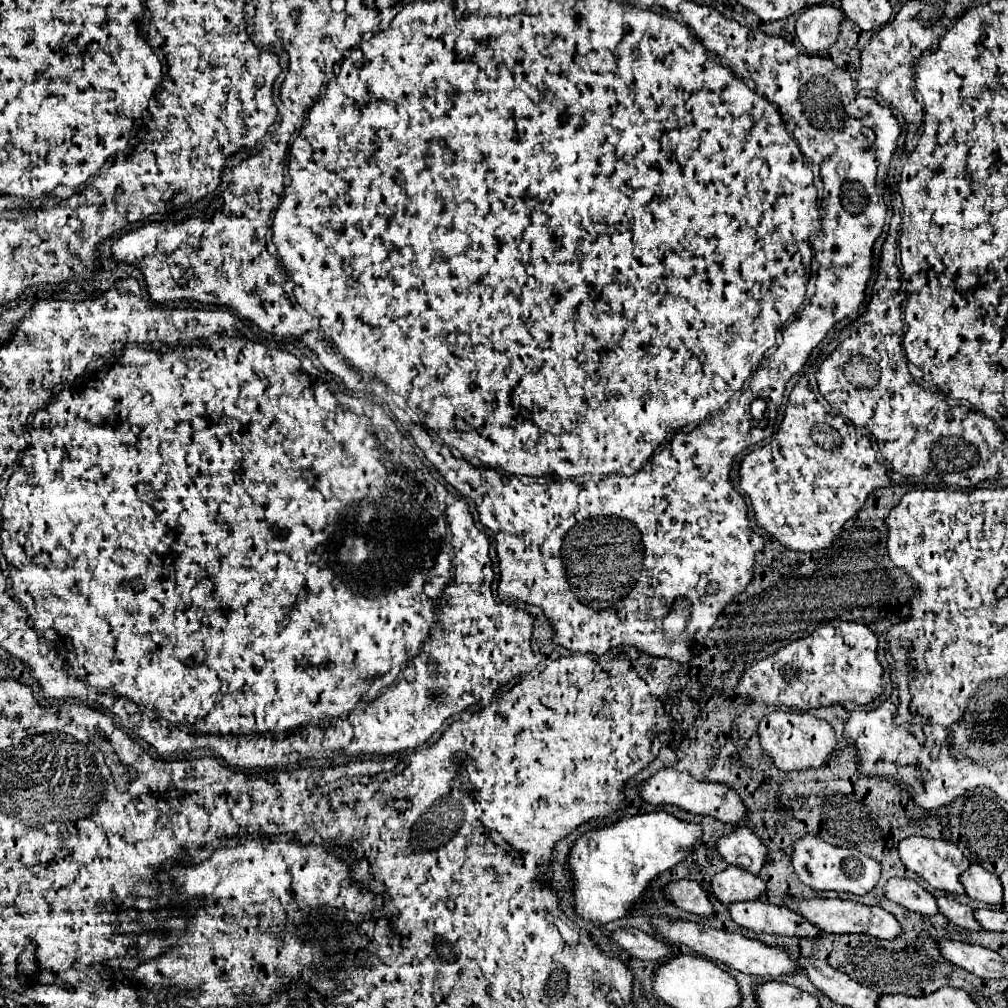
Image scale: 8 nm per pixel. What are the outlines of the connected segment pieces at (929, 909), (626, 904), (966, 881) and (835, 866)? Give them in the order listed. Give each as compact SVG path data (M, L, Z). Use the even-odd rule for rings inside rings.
M893 877L887 881L885 885L885 897L893 903L899 903L901 907L931 917L937 913L937 905L931 893L927 893L917 881L911 879L901 879L901 877Z
M653 811L653 813L641 813L641 815L625 815L621 821L605 827L589 829L585 835L581 835L575 845L569 851L567 867L571 871L573 879L573 911L583 921L603 925L609 921L615 921L623 917L629 907L639 901L639 897L645 893L649 883L663 871L671 869L675 863L683 861L687 853L693 849L693 845L699 841L701 829L699 825L679 821L667 811Z
M971 865L961 875L961 885L971 899L983 901L987 905L999 905L1003 901L1003 887L999 877L985 871L981 865Z
M805 833L805 837L799 837L793 845L793 855L791 855L793 867L801 883L805 883L811 889L819 891L839 891L839 893L855 893L855 895L865 895L869 893L881 875L879 863L867 855L863 855L857 849L849 847L835 847L825 843L821 837L815 833Z

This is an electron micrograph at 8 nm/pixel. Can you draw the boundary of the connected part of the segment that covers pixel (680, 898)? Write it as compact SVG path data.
M681 879L681 881L671 881L663 887L661 891L673 905L679 909L685 909L689 913L697 915L713 915L713 905L709 903L707 893L697 881L691 879Z

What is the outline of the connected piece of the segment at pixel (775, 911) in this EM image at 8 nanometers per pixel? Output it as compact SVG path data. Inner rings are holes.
M743 901L727 905L727 911L733 923L755 933L797 937L817 937L821 933L815 925L805 921L801 915L789 911L787 907L777 907L761 901Z

